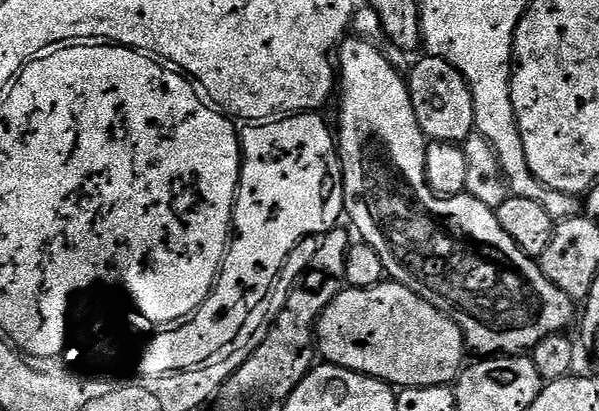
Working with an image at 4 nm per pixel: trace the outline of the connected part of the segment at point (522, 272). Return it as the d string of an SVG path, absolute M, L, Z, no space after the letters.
M346 37L335 54L335 62L339 67L339 97L336 99L336 102L338 102L335 139L337 154L341 159L341 179L343 180L343 192L345 193L344 213L347 218L353 221L354 227L352 226L352 229L355 234L355 229L357 229L357 234L361 237L358 239L364 245L375 248L375 252L379 252L379 260L383 264L386 275L392 281L411 288L411 292L415 292L423 300L427 300L432 306L439 308L439 312L443 312L448 316L460 328L461 334L465 337L466 347L472 353L474 350L477 356L521 356L532 351L533 347L539 344L539 340L543 340L552 334L568 331L568 326L572 322L574 325L575 322L575 314L573 318L574 299L569 298L567 292L555 288L555 284L551 284L551 280L547 280L547 276L543 276L540 265L534 259L528 258L515 244L515 240L511 240L511 236L507 236L507 232L503 232L503 224L499 224L496 210L487 208L487 204L479 204L479 200L475 200L466 193L456 194L454 198L442 198L429 186L427 172L425 171L427 139L424 132L420 130L415 110L412 107L408 81L371 43L353 37Z

